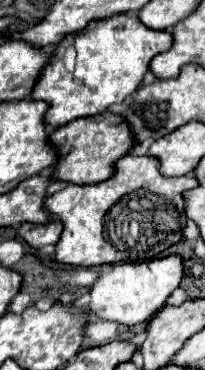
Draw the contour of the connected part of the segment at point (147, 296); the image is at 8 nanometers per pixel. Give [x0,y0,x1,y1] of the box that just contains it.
[88,256,184,326]

